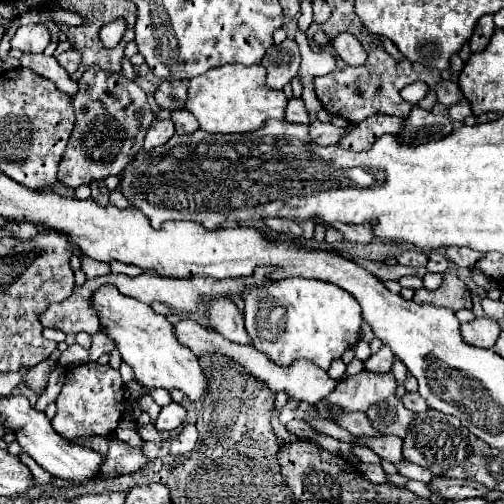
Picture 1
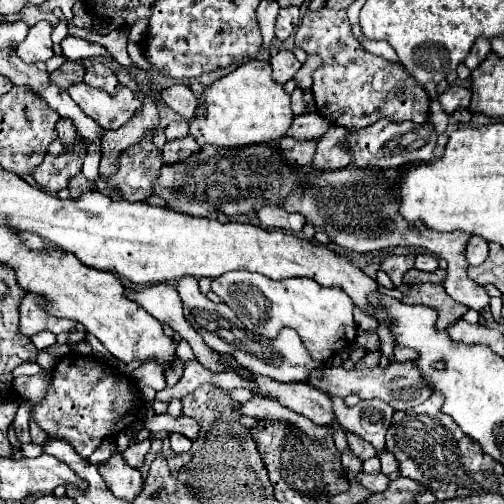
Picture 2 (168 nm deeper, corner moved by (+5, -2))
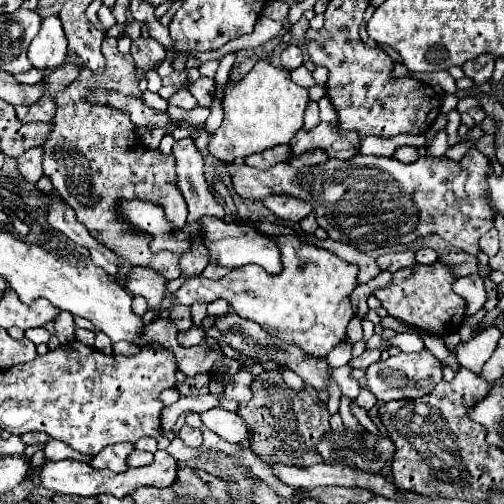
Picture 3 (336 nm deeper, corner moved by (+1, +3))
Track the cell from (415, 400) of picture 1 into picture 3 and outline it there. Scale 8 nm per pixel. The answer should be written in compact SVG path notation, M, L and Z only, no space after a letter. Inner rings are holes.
M424 349L420 353L400 353L396 357L388 357L386 361L378 361L368 367L366 377L370 391L380 403L394 399L420 399L442 381L442 365L430 351Z

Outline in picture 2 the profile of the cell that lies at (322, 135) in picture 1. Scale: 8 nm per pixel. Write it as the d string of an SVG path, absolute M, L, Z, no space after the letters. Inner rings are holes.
M284 136L280 142L278 142L280 150L282 150L282 156L288 158L288 162L292 164L298 164L298 166L306 166L312 162L312 156L316 152L316 140L296 140L296 138L290 138L290 136Z

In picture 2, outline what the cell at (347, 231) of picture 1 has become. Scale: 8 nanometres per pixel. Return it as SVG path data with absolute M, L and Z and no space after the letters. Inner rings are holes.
M344 168L344 170L328 170L322 176L318 176L316 180L316 188L312 188L312 192L308 192L308 196L292 196L292 200L288 200L288 204L284 204L284 208L288 212L300 212L308 224L312 224L318 232L326 232L330 236L330 240L342 248L354 250L354 252L374 252L374 250L382 250L382 248L392 248L392 246L422 246L438 256L442 256L448 262L448 270L446 270L446 278L442 280L444 290L460 304L466 304L472 310L484 310L490 302L488 294L484 292L484 288L476 282L472 282L466 276L466 268L468 262L464 260L464 244L468 242L470 236L464 236L464 232L432 232L428 228L424 228L424 224L408 224L402 216L396 216L396 204L392 204L388 200L388 182L392 182L398 176L400 168L392 168L392 170L370 170L370 168ZM378 174L384 176L384 180L378 178Z

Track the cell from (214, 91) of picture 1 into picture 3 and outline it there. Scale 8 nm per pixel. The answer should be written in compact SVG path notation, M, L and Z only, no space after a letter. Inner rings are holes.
M258 61L254 69L238 83L228 85L224 95L224 121L220 129L208 137L208 151L218 161L232 163L234 159L262 153L276 145L286 145L304 125L304 109L310 103L308 89L298 87L290 79L290 71L274 67L268 61Z

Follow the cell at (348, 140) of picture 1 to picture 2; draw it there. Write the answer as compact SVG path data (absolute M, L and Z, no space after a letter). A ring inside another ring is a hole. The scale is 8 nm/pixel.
M330 126L318 140L312 166L320 170L340 170L352 164L352 152L348 150L348 136L352 130L344 126Z

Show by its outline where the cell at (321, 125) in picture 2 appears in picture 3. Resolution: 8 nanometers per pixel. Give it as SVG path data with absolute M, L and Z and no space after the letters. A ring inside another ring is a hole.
M320 123L318 127L306 131L300 129L292 141L290 141L290 153L288 157L302 155L308 149L322 149L330 159L350 159L350 155L356 155L356 145L360 137L348 135L346 131L332 129L328 123Z

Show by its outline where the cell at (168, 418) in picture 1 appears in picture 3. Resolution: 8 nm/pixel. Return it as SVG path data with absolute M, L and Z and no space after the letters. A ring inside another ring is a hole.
M216 407L216 409L204 411L202 421L208 429L212 429L216 435L226 439L228 443L242 443L250 439L250 429L238 413L230 413L222 407Z

